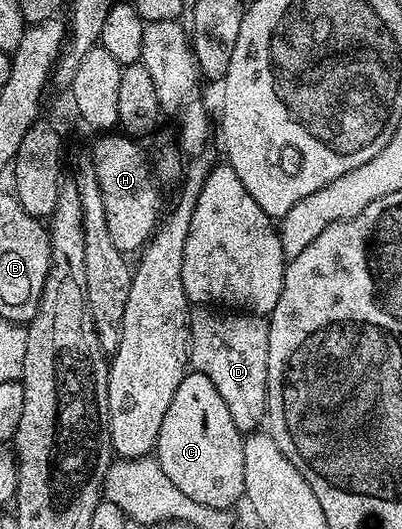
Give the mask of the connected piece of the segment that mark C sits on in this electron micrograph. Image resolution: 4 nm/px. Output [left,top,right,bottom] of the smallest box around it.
[155,373,245,510]

